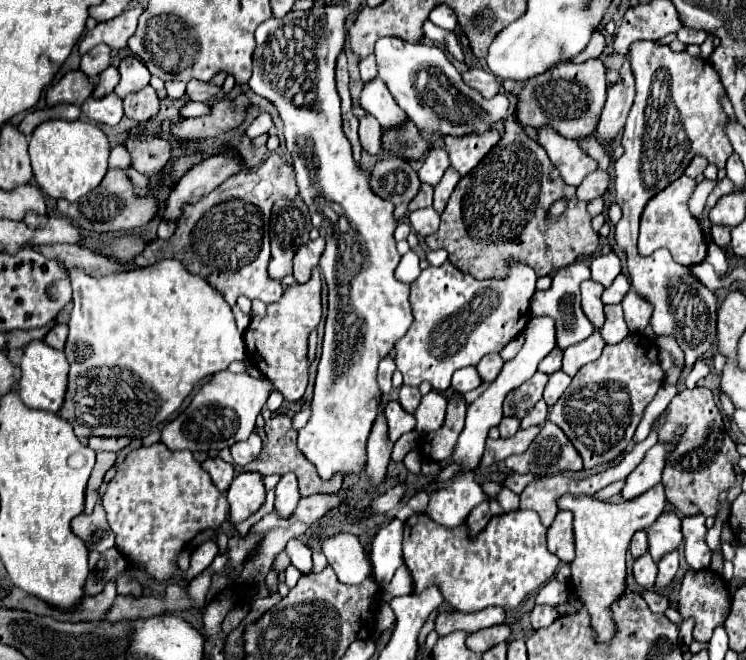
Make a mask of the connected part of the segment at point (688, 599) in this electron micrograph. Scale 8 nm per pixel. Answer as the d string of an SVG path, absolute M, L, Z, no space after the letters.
M704 568L698 572L686 572L680 590L678 590L678 612L682 620L694 618L694 630L692 630L693 640L699 642L709 642L714 628L718 628L724 618L728 616L728 606L730 606L730 592L728 592L728 582L722 578L722 574Z

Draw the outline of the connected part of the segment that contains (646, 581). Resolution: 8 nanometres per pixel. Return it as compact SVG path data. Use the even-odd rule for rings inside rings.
M644 554L644 556L640 556L638 560L634 560L632 572L634 572L634 580L636 580L642 588L648 588L648 590L654 588L654 580L656 580L658 568L656 568L656 562L652 560L650 554Z

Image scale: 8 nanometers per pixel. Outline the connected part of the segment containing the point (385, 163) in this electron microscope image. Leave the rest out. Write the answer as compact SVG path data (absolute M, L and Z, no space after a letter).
M386 158L376 162L376 166L370 170L370 188L374 188L374 194L390 200L394 204L394 216L402 218L408 202L420 188L420 180L410 162L400 158Z

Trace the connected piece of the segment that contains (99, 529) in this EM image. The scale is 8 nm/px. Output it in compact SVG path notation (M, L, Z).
M100 504L94 506L92 514L80 514L72 520L72 532L82 538L88 550L104 552L114 546L114 532L108 526L106 512Z

